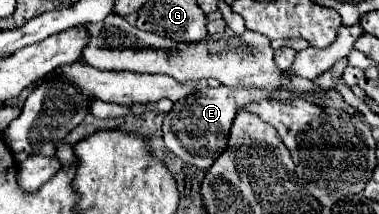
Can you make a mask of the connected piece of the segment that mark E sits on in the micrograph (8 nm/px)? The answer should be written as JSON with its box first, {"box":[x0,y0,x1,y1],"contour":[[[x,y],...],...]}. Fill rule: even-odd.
{"box":[162,87,290,171],"contour":[[[218,87],[218,89],[194,91],[192,95],[186,95],[184,99],[176,101],[172,111],[166,113],[164,127],[162,127],[164,145],[174,155],[178,155],[182,161],[206,171],[208,167],[212,167],[212,163],[222,153],[222,147],[218,143],[226,143],[226,147],[228,147],[228,131],[230,131],[232,119],[236,115],[236,109],[246,107],[252,101],[259,101],[265,98],[290,99],[288,93],[268,93],[267,91],[262,91],[262,89]],[[204,155],[206,155],[206,159],[204,159]]]}

